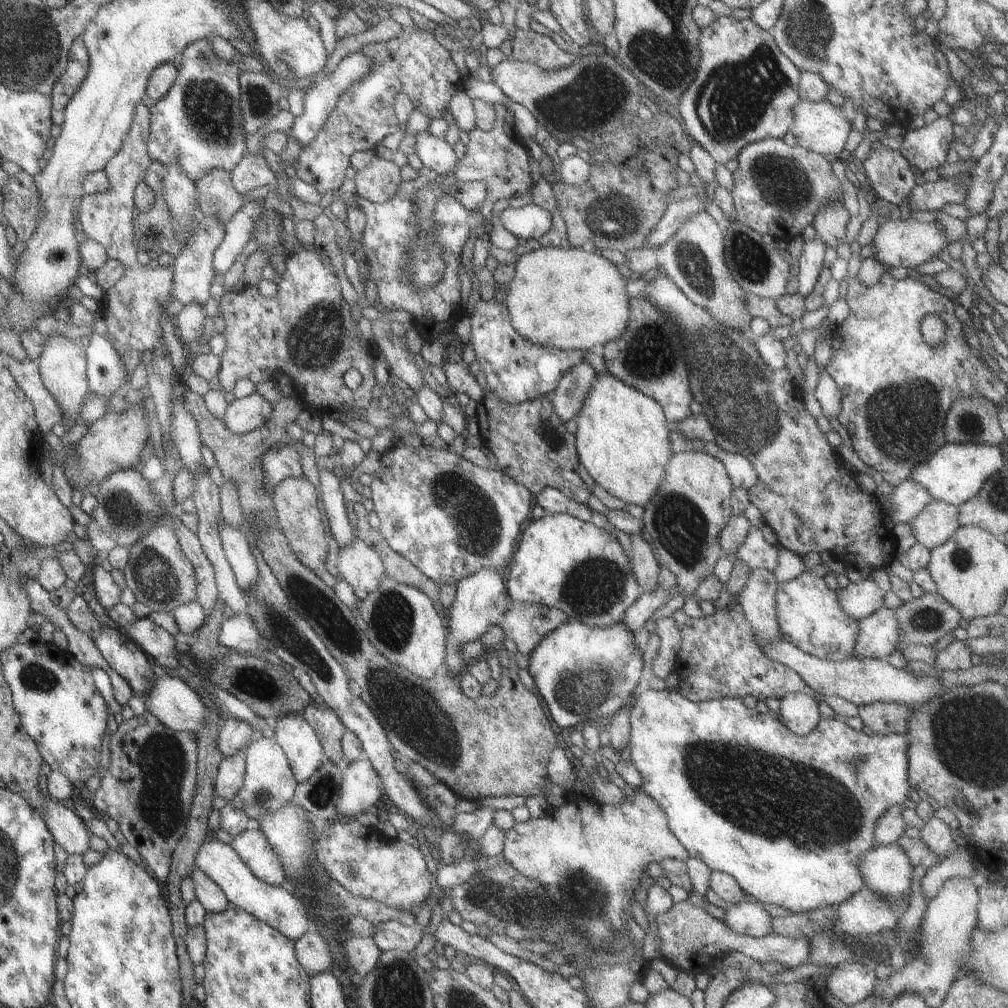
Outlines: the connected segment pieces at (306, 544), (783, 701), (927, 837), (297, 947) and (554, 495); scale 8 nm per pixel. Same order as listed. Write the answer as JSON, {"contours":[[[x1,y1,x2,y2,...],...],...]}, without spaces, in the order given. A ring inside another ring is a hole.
{"contours":[[[287,476,273,489,271,504,275,528,285,536,293,556,313,573,319,574,324,571,323,558,326,558,329,544,317,510,317,493,317,489,304,476]],[[799,692,781,696,774,715,789,732,799,736,806,736,820,720,816,701]],[[930,817,924,826,919,829,918,838,923,842,923,846,927,846,927,850,935,856,935,858,945,858,945,856,953,850,956,844,951,838,950,827,935,817]],[[313,930,300,935,293,944,293,954,297,963,308,976,325,972,332,968,331,952,323,938]],[[547,487,532,496,532,504,538,504,547,514,564,513,590,522,591,509,586,504,576,502,553,488]]]}

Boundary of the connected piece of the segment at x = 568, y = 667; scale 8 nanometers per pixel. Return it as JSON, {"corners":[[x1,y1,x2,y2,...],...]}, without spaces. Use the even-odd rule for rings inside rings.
{"corners":[[569,619,551,630,533,648,526,672,533,678,535,689,545,701,551,720,563,733,567,733,575,724,594,724,599,718,613,716,619,712,619,708,623,708,644,672,641,654,640,648,633,644,633,634,623,626,623,622,615,622,611,626,587,626,583,622]]}

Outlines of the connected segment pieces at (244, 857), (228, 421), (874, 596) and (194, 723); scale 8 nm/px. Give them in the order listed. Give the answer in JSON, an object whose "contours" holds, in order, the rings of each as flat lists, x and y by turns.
{"contours":[[[250,827,241,834,233,837,231,844,233,852,239,856,240,862,247,866,247,870,261,882,269,886,279,886,285,879,283,868,279,858,275,856,275,850,267,844,265,836,257,830,257,827]],[[253,392,227,404,220,420,228,432,241,435,263,426,271,412,273,404]],[[869,577,859,584,849,583,845,588,837,588,834,591,841,612,855,621,869,616,882,607,883,594,886,593]],[[157,670,153,684,147,694,137,694,131,690,131,696,139,698,145,711,153,714,161,724,173,731,193,732,201,730,206,718,205,706,199,696,190,690,181,680]]]}

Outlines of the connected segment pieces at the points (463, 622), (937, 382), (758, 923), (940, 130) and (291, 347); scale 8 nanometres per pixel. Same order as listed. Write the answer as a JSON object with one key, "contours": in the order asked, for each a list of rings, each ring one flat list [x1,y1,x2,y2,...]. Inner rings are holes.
{"contours":[[[479,568,473,574,459,580,455,588,455,598,449,610,446,628,446,648,444,654,444,663,449,670,450,675,455,672,461,672,466,663,459,658,459,646,465,642,477,641,481,634,501,621,501,614,507,610,512,599,506,594,503,577,497,574,493,568]],[[887,269,883,271,879,280,869,287,862,286,856,277,845,278,845,282,847,288,844,299,847,302,847,306,849,306,849,312,839,326,831,327,831,356,824,368,825,374,835,382,835,385,839,388,839,392,841,392,841,402,839,402,841,408,839,408,839,414,835,416,835,419,837,420,838,427,842,426,847,431,851,441,851,449,857,455,859,460,864,465,875,469,875,471,881,475,882,481,885,481,888,485,894,486,907,479,909,474,906,472,909,471,911,466,915,466,915,464,927,460,927,456,929,456,931,452,937,450,939,446,946,444,945,438,943,438,941,432,941,430,943,430,943,416,947,414,947,408,949,408,955,400,969,396,969,394,975,394,975,396,983,396,983,398,991,400,996,406,1001,406,1007,398,1006,383,1002,382,983,360,980,360,977,356,973,355,972,350,968,347,965,340,963,340,962,324,954,316,954,306,956,301,951,293,934,290,929,284,925,284,923,281,916,281,909,276,895,280],[925,316,937,316,939,322,945,324,943,340,941,340,939,344,935,344,935,346,933,346,933,344,927,344,927,342,923,340,923,336,921,336,920,324]],[[755,900,733,903,723,912,721,922,733,932,749,937,763,937,769,933,771,916]],[[939,117,919,129,904,130,898,152,907,160,911,173,921,175,925,170,936,169,946,162,945,154,952,139,951,118]],[[299,250,288,256,285,270,279,284,269,288,247,287,236,294,225,292,219,302,217,315,223,318,225,330,225,350,219,356,219,372,217,382,224,393,231,391,235,382,246,379,253,385,269,381,273,374,287,376,300,405,313,409,311,415,319,419,324,411,333,410,335,404,347,404,353,408,367,409,374,397,372,391,375,384,373,363,369,347,359,341,360,334,349,314,349,306,341,296,341,288,337,276,326,265,323,265,315,251],[349,369,356,370,361,382,355,389,349,389,343,382,343,375]]]}

